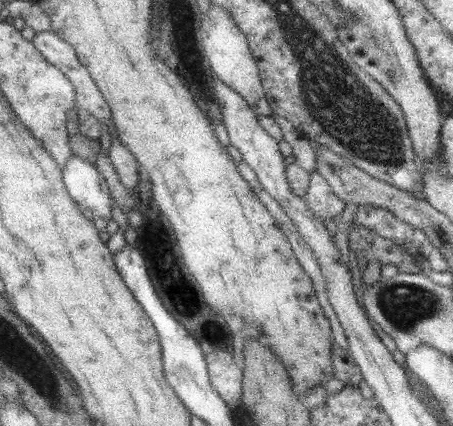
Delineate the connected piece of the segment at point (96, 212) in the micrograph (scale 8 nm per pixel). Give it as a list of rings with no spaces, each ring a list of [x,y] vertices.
[[[75,154],[65,164],[63,181],[68,192],[90,217],[112,218],[112,196],[109,184],[94,163]]]

